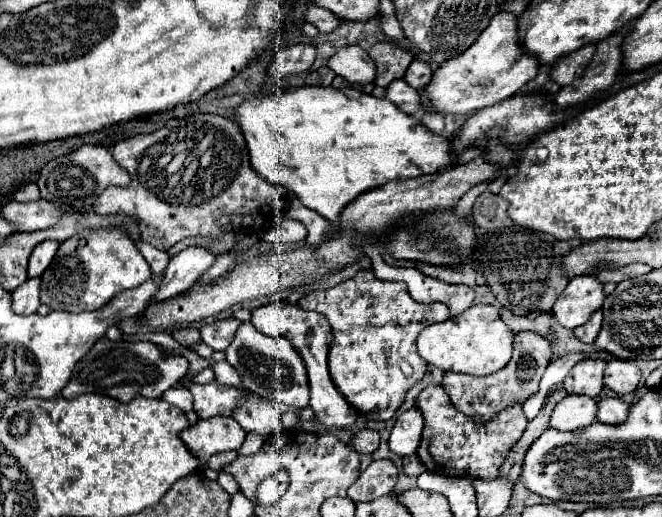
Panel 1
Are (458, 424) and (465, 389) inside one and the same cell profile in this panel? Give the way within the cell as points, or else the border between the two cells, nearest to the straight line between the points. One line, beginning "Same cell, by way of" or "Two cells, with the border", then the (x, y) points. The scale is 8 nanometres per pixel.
Two cells, with the border (440, 384), (443, 386), (445, 393), (449, 395), (450, 402), (453, 403), (455, 409), (470, 417), (475, 423), (487, 424), (505, 409), (518, 404)

